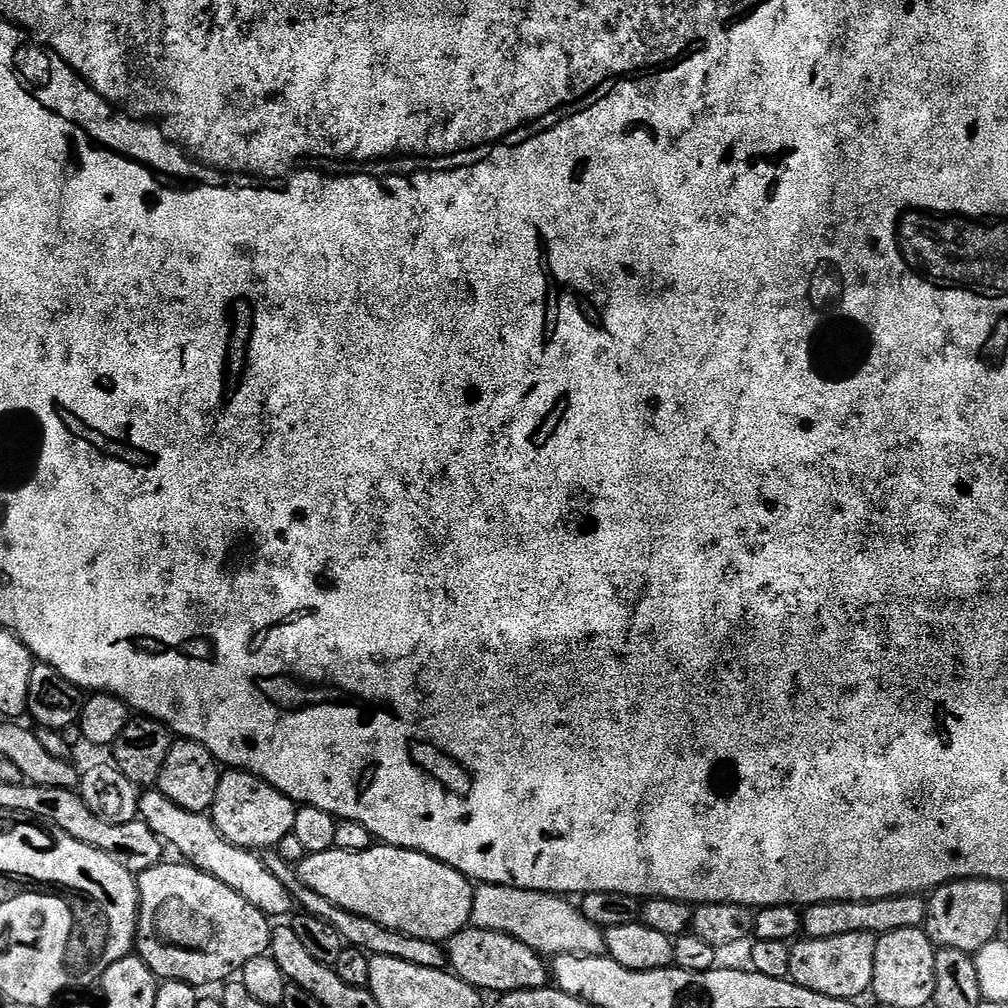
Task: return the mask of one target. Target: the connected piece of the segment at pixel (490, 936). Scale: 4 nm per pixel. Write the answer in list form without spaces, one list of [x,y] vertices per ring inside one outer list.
[[[475,926],[463,928],[447,940],[446,953],[451,971],[484,994],[529,992],[535,988],[545,987],[550,980],[550,968],[545,957],[530,950],[526,942],[518,942],[518,938],[489,928]]]

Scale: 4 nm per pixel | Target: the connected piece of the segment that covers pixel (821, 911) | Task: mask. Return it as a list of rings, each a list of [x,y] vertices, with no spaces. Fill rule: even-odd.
[[[923,895],[891,896],[885,900],[831,900],[825,904],[810,904],[802,914],[802,932],[809,940],[818,938],[838,938],[838,934],[860,934],[871,932],[883,934],[894,930],[919,928],[928,918],[928,900]]]

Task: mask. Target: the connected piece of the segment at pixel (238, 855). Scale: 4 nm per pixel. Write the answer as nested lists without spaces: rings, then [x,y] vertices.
[[[159,790],[145,791],[140,797],[139,819],[150,826],[165,845],[177,848],[183,859],[206,874],[226,882],[230,890],[242,894],[254,906],[258,906],[265,916],[275,918],[284,916],[294,908],[290,894],[285,895],[280,884],[265,871],[261,857],[255,851],[236,848],[231,844],[219,828],[212,823],[211,815],[191,812],[178,806],[170,798],[166,798]]]

